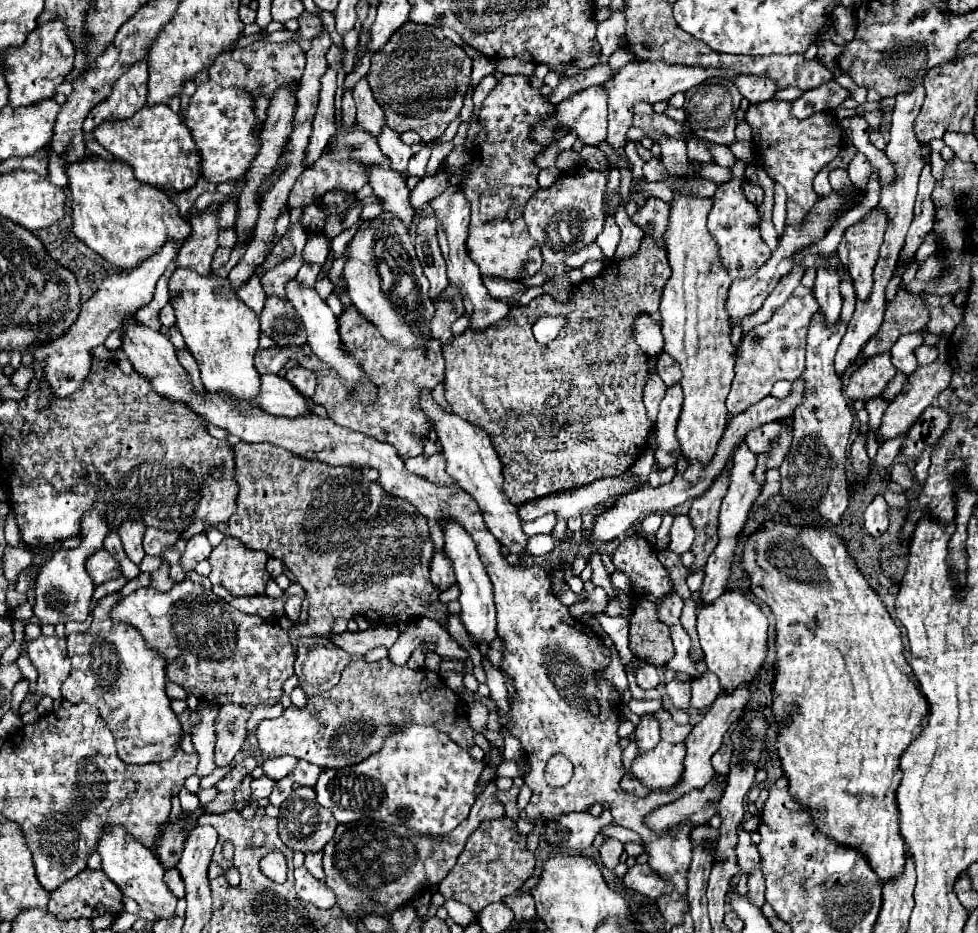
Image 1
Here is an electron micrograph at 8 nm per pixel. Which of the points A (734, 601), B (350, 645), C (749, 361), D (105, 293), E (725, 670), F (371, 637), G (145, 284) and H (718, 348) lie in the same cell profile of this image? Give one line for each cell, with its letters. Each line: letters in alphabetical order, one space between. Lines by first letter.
A E
B F
C
D G
H

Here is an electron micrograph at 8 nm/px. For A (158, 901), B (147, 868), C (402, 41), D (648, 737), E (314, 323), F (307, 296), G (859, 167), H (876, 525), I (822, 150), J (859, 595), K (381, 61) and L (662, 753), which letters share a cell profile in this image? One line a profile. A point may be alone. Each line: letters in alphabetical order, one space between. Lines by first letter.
A B
C K
D
E F
G
H
I
J
L

